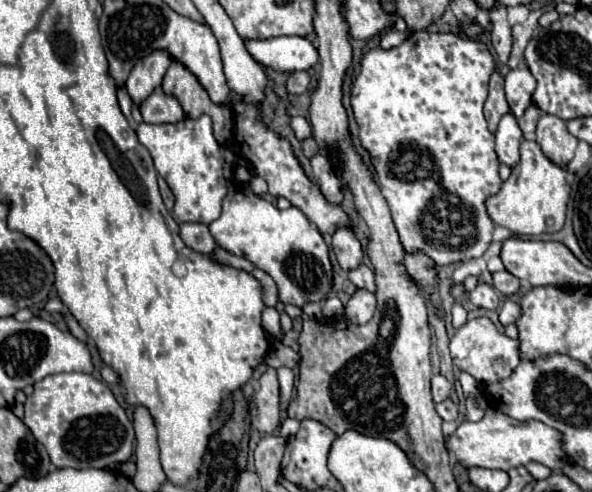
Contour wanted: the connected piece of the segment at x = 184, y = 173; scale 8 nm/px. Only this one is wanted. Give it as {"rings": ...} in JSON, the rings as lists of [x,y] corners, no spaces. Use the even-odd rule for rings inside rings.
{"rings":[[[211,117],[183,119],[169,125],[139,123],[139,141],[149,149],[157,173],[167,181],[175,195],[173,219],[177,223],[211,223],[221,213],[221,201],[233,181],[231,151],[213,137]]]}

